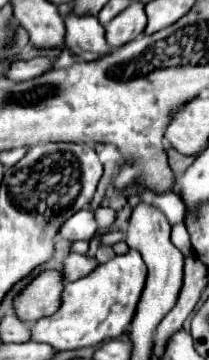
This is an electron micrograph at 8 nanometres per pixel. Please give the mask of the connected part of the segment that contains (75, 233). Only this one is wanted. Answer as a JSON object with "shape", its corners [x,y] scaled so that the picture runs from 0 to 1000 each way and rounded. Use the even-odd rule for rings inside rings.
{"shape":[[[383,583],[306,617],[306,628],[287,633],[287,650],[316,667],[364,672],[364,667],[440,667],[459,639],[469,639],[469,628],[459,628],[450,589],[440,583]]]}

